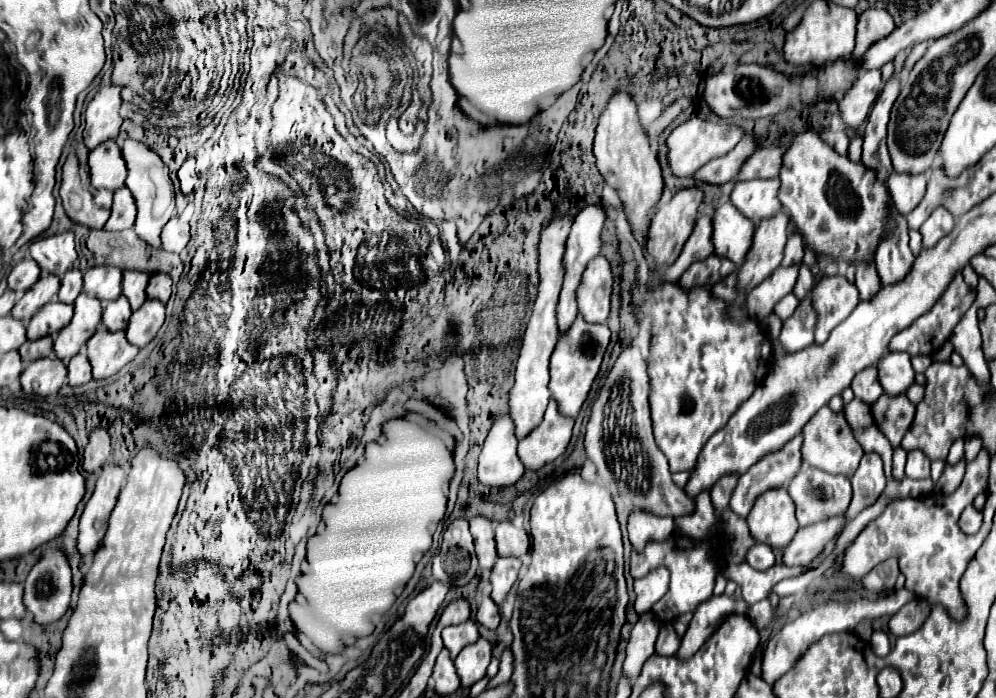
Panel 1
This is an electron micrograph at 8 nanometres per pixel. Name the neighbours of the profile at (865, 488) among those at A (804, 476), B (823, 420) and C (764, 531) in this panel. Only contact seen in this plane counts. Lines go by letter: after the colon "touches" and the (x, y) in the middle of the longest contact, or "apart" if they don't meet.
A: touches (851, 496)
B: touches (858, 466)
C: apart

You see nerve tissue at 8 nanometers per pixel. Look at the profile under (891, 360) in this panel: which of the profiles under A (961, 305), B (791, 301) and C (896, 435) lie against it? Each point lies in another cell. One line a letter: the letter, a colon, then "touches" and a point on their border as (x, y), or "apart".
A: touches (900, 351)
B: apart
C: touches (893, 395)

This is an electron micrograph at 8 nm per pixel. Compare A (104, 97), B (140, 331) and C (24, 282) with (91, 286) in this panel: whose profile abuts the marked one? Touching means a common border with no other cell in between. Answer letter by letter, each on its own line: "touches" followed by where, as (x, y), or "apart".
A: apart
B: apart
C: apart

